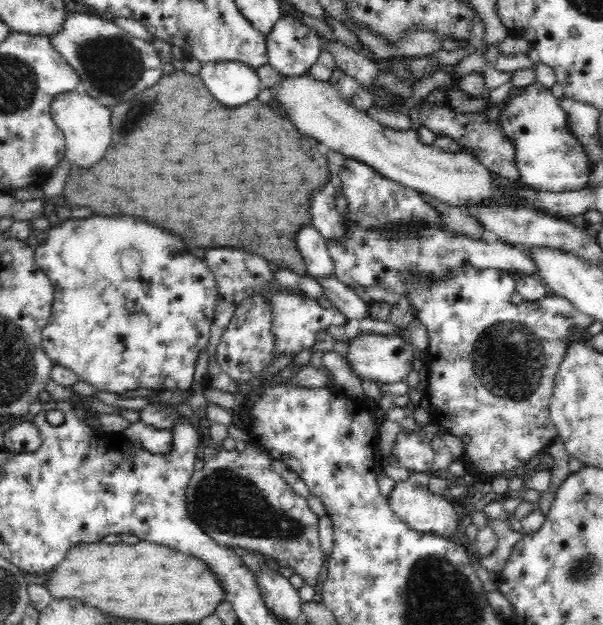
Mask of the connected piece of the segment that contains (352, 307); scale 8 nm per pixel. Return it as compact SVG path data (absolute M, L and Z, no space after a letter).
M334 275L314 276L314 280L322 286L322 293L333 303L334 307L347 320L342 323L346 335L355 338L360 333L358 321L369 313L370 304L358 297L358 294L340 283Z

